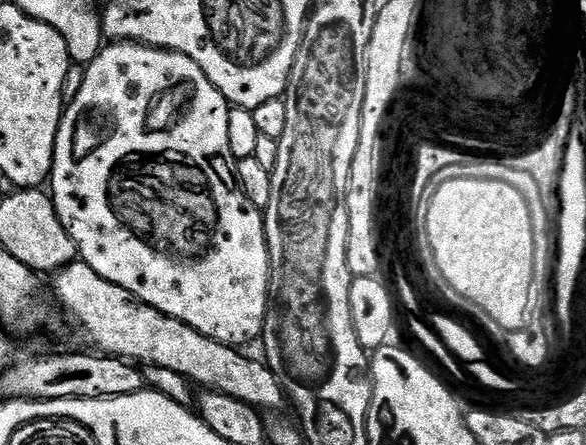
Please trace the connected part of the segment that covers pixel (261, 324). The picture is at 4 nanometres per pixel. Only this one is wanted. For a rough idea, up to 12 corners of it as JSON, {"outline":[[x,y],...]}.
{"outline":[[106,44],[55,139],[103,279],[224,345],[271,308],[229,101]]}

